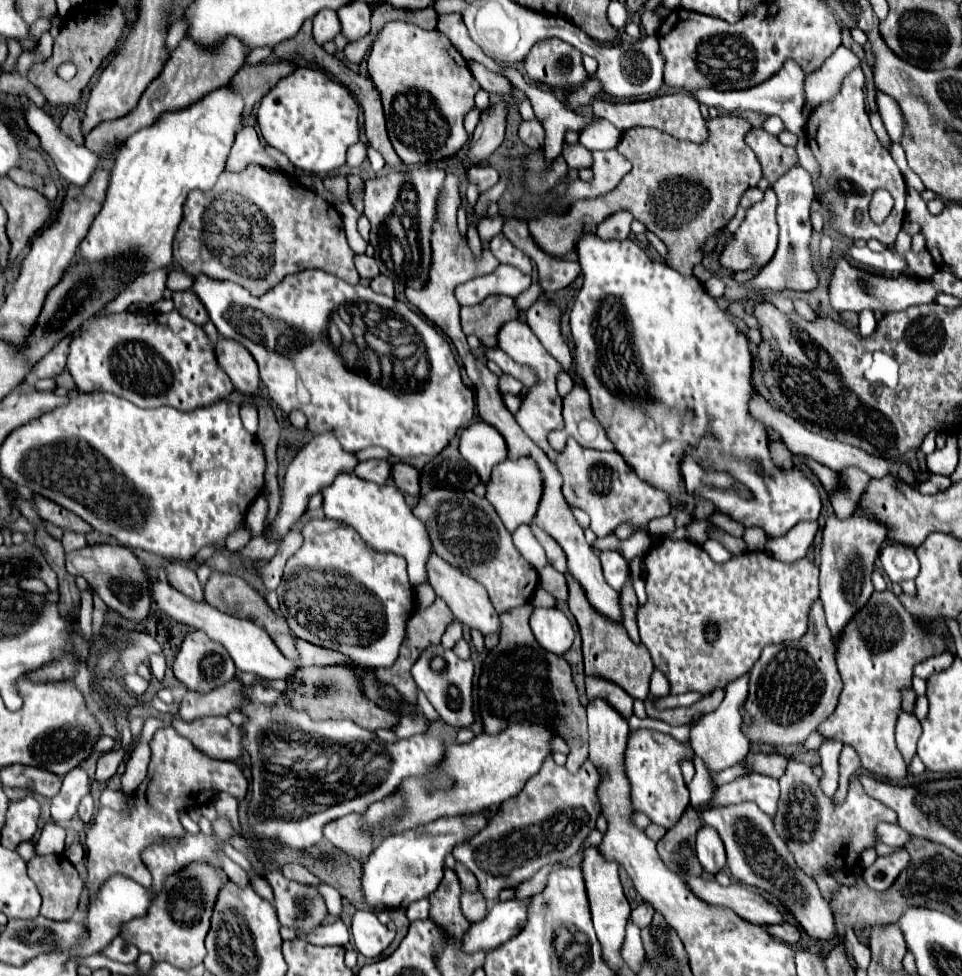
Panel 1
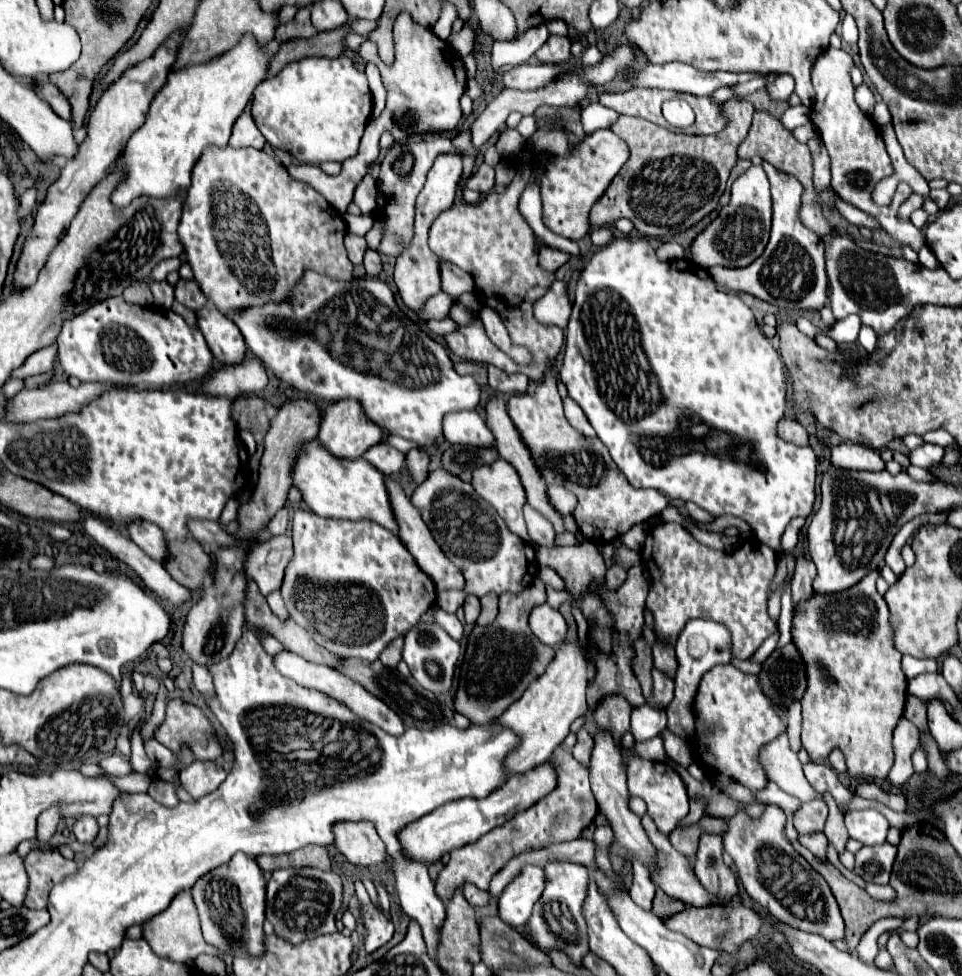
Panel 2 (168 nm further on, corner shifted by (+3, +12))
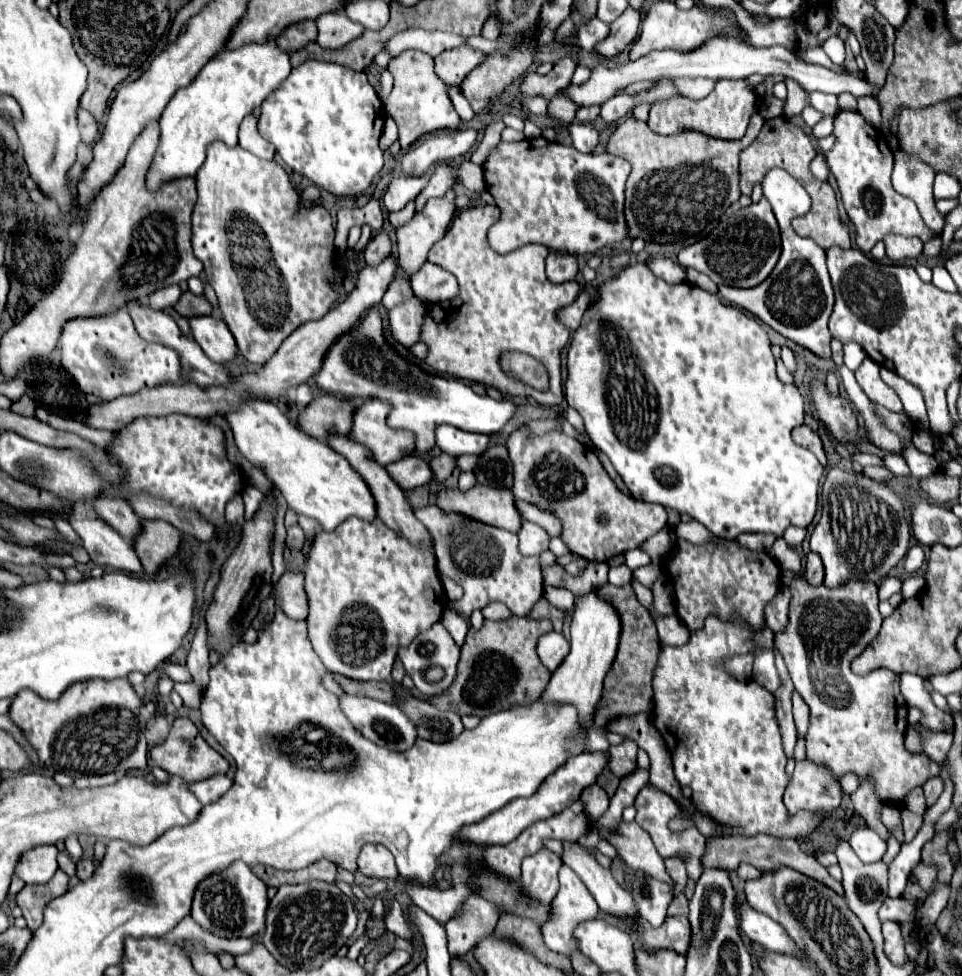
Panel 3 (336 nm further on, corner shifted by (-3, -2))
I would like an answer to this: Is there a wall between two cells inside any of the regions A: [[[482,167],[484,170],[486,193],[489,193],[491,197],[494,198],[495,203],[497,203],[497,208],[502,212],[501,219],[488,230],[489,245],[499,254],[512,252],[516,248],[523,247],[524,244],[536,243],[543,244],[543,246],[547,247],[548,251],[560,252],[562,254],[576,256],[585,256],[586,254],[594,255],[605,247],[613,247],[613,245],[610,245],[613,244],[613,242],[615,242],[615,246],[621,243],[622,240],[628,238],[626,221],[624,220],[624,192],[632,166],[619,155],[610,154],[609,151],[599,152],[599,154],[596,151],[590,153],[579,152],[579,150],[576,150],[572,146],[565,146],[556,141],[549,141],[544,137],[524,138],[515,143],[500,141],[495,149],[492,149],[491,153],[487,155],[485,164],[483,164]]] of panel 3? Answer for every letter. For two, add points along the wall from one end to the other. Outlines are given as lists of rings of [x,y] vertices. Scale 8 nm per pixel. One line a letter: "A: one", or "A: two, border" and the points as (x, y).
A: one

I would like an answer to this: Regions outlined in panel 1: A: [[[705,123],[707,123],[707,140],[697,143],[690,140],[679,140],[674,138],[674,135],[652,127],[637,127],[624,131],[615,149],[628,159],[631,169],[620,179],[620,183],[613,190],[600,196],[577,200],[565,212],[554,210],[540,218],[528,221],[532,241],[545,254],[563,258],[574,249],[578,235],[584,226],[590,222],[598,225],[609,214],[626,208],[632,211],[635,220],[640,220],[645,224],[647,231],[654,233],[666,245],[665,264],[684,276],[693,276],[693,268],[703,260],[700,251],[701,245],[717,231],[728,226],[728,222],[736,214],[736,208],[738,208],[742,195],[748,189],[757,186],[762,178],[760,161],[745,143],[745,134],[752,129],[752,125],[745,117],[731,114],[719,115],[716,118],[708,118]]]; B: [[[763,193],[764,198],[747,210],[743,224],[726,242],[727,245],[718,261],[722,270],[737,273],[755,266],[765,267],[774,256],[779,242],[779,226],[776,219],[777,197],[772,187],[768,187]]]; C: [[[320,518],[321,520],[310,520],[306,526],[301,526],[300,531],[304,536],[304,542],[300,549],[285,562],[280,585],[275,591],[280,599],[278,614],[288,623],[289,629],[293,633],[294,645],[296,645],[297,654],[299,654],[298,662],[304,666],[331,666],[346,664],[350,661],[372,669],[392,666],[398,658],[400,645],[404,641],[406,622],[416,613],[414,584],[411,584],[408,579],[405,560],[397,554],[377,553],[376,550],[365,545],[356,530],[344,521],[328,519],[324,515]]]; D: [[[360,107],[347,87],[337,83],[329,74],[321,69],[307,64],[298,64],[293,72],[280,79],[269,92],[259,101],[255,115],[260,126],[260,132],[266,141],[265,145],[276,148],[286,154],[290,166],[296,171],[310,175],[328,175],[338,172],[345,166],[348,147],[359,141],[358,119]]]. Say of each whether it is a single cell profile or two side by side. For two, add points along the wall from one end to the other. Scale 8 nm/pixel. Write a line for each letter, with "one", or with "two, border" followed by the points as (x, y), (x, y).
A: one
B: one
C: two, border (293, 635), (295, 634), (311, 643), (335, 649), (349, 660)
D: one

